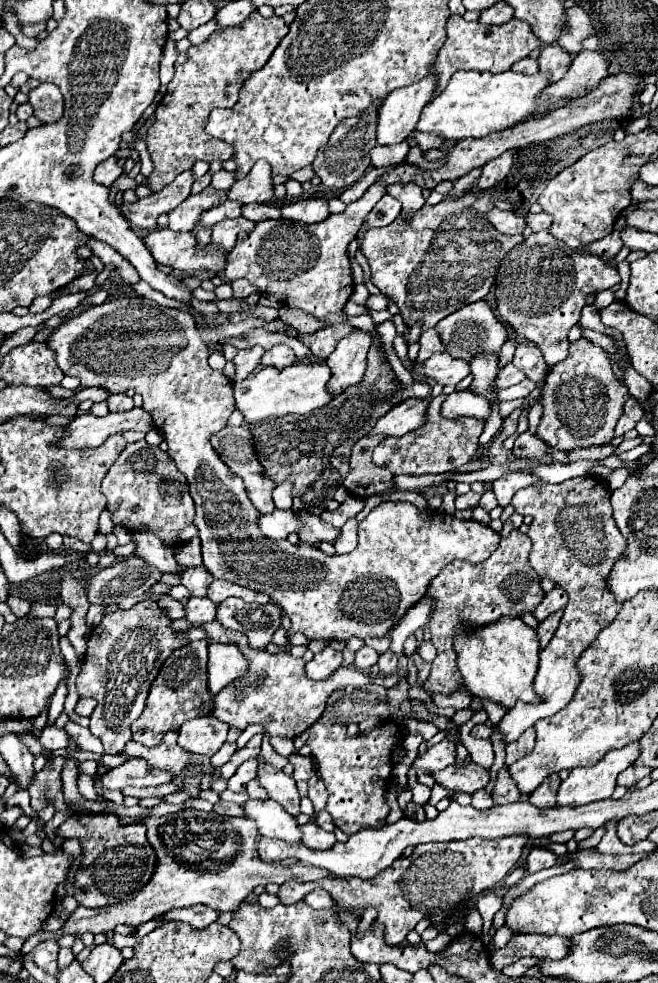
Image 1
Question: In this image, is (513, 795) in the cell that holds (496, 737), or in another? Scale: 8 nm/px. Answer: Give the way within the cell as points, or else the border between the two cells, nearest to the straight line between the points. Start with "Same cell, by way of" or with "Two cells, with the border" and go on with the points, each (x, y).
Two cells, with the border (491, 794), (493, 786), (497, 782), (497, 772), (507, 764)

